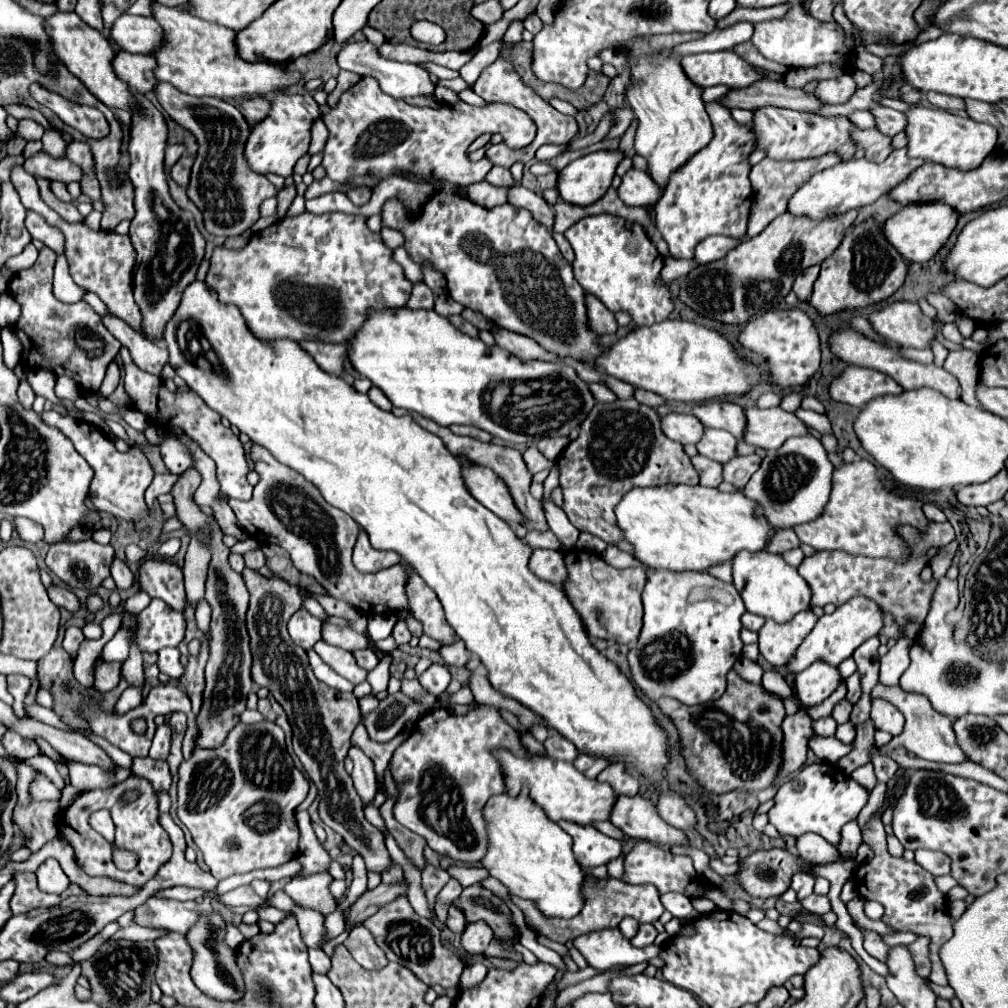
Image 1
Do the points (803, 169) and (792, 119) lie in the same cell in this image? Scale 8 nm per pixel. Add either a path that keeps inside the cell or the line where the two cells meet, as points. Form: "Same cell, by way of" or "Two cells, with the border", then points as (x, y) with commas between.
Two cells, with the border (767, 157), (777, 161), (798, 161), (805, 159), (818, 159), (825, 155), (836, 155), (839, 159), (841, 159), (841, 161)

